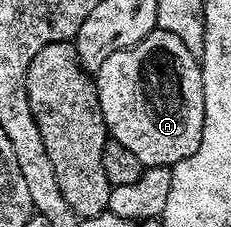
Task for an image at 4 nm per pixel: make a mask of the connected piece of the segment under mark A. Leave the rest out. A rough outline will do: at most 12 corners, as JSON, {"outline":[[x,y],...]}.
{"outline":[[156,28],[96,72],[109,137],[143,167],[200,148],[199,59]]}

